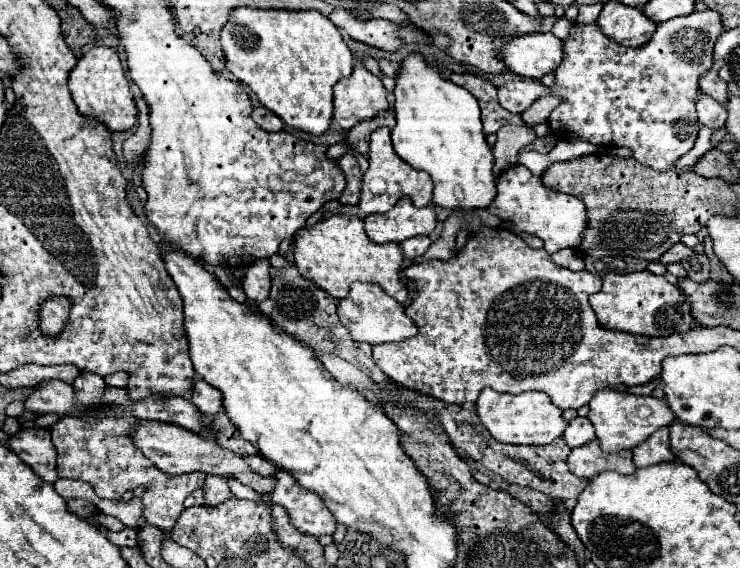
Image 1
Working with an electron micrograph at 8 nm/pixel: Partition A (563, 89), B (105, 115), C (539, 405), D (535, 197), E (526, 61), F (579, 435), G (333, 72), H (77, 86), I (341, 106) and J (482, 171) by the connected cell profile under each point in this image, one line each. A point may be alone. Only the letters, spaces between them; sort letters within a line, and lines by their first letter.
A
B H
C
D
E
F
G
I
J

